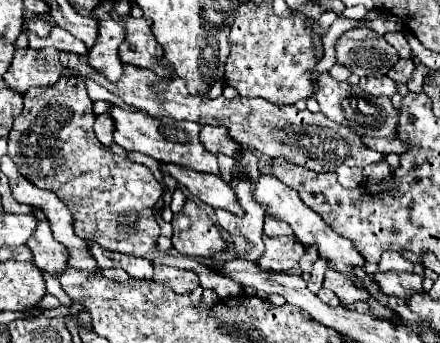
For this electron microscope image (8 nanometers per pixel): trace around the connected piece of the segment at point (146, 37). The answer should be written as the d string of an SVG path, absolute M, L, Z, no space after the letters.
M122 16L122 22L126 28L126 40L120 46L122 62L134 64L138 68L148 68L164 78L170 78L172 72L156 64L156 58L162 56L162 48L158 46L158 42L150 32L150 20Z

